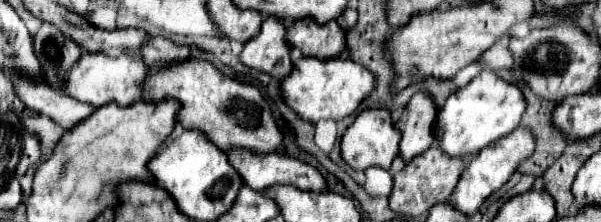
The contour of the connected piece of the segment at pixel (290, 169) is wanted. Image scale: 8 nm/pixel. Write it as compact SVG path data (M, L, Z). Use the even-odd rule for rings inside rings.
M228 150L228 160L240 172L244 182L254 190L266 190L266 188L272 188L278 184L292 184L292 186L296 186L300 190L308 190L308 192L326 192L328 190L326 178L318 172L318 168L314 168L306 162L300 162L296 158L290 158L286 154L260 156L260 154L248 152L248 150Z

